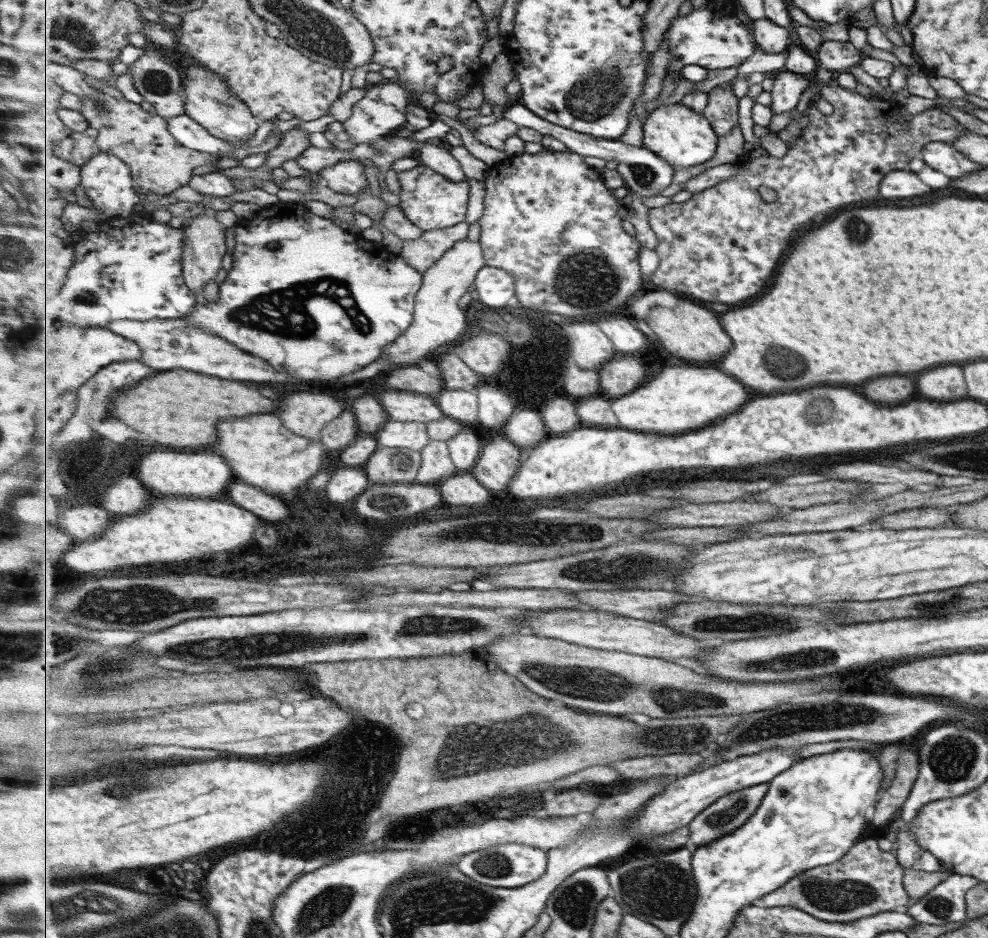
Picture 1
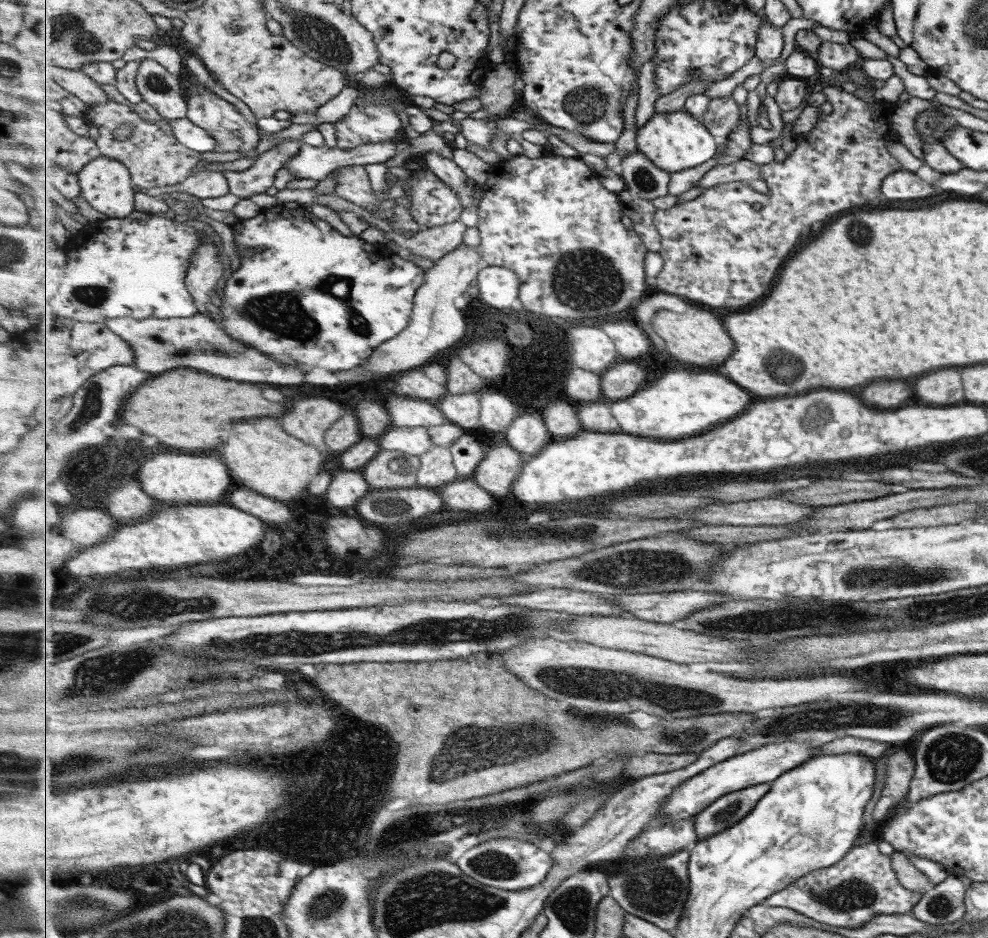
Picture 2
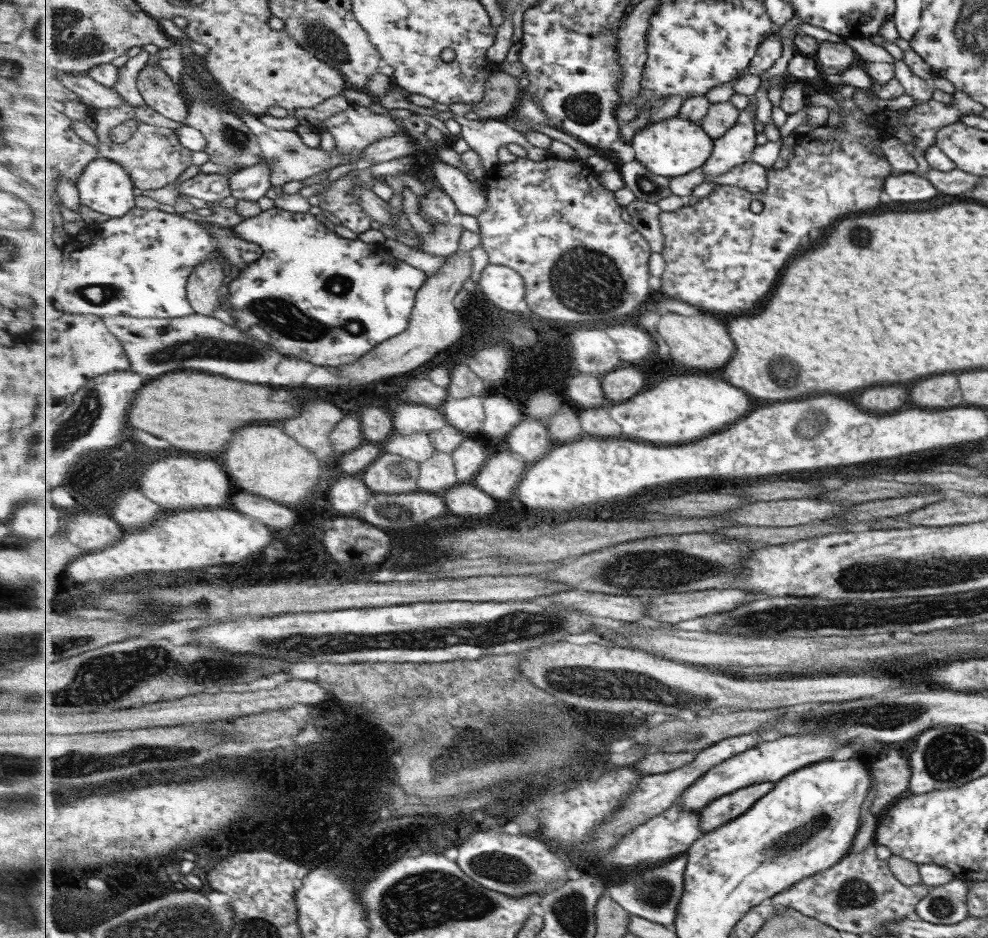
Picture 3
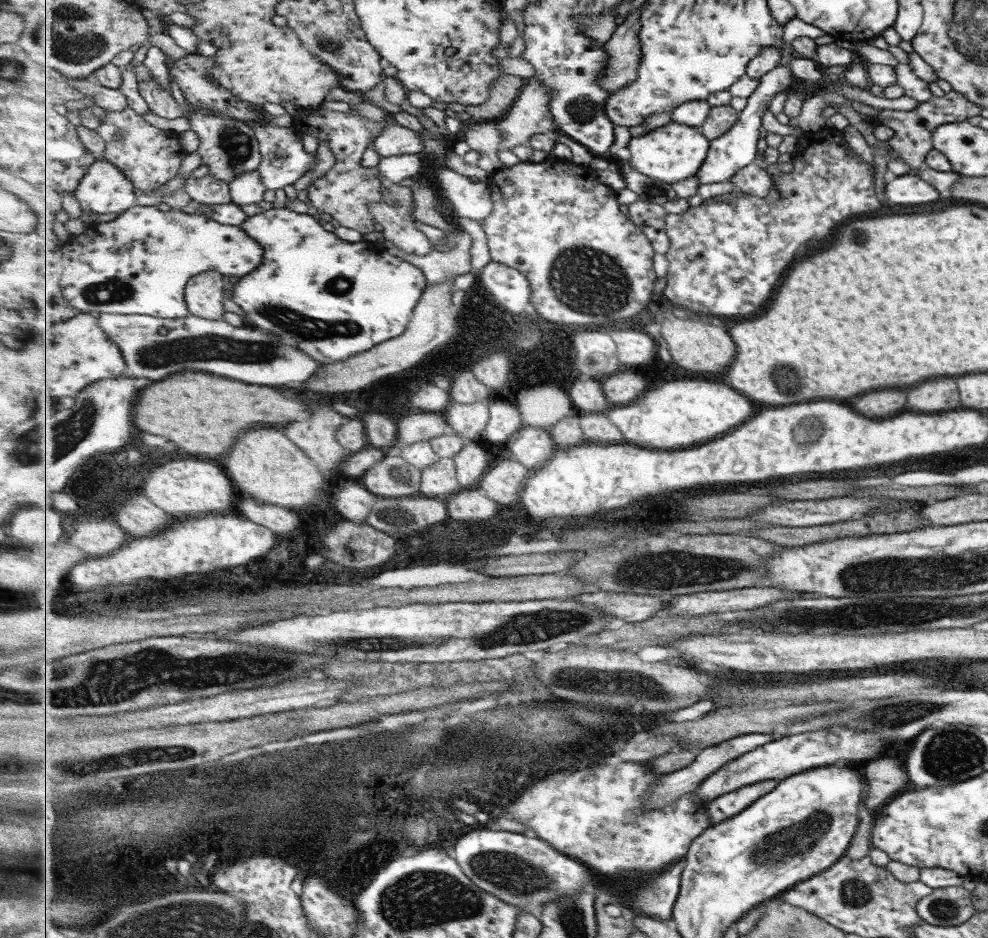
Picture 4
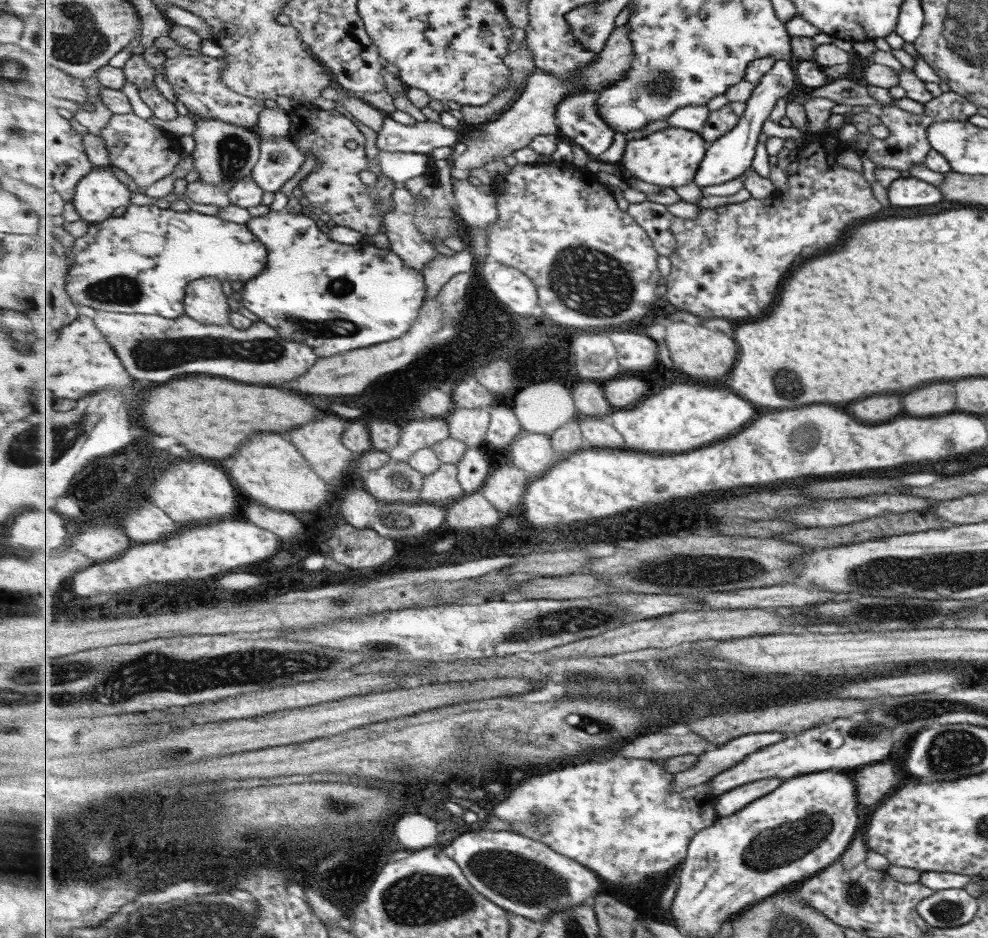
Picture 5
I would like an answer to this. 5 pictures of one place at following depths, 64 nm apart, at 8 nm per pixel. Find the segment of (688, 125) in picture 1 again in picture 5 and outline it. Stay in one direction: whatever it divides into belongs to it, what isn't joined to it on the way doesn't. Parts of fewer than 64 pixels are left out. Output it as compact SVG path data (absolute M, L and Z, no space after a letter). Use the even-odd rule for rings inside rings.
M668 127L649 136L627 142L621 161L630 176L651 184L677 188L695 180L699 167L706 158L708 147L709 143L701 132L698 133L685 127Z

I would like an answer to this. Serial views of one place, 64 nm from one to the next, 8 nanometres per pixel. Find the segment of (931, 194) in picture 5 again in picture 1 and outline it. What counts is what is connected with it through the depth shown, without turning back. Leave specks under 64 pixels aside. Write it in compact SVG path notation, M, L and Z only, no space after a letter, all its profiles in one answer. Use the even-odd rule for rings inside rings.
M892 170L883 175L878 188L878 198L915 198L929 192L929 187L912 171Z

